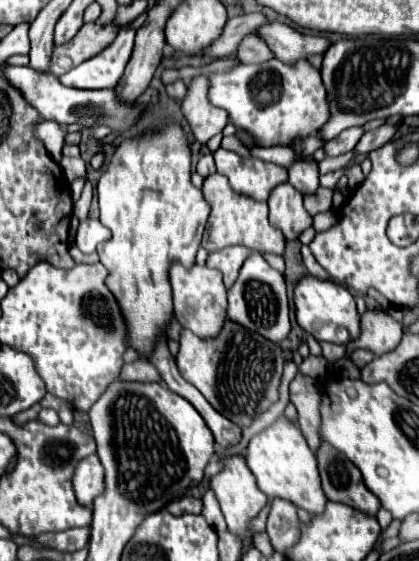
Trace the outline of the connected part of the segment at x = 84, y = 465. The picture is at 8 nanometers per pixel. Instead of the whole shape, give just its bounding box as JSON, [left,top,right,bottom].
[73,454,103,510]

